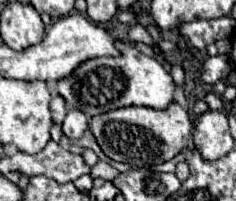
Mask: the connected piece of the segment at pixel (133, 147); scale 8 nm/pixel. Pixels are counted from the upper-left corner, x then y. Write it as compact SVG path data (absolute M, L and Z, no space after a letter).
M171 102L167 110L155 110L147 106L127 106L93 116L91 132L101 150L115 162L131 164L133 168L153 168L175 158L191 138L193 122L187 110L179 102Z

